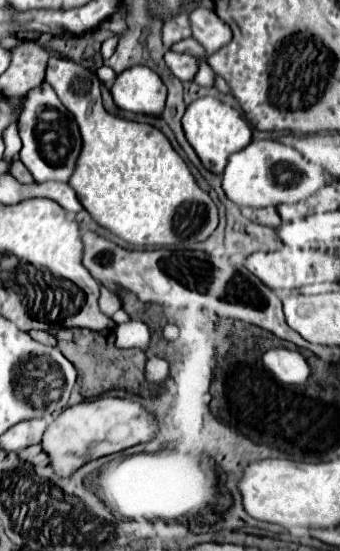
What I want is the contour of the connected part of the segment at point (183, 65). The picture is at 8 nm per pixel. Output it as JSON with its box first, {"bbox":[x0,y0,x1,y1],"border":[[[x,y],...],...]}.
{"bbox":[165,51,199,81],"border":[[[167,51],[165,53],[165,63],[171,69],[173,75],[177,75],[181,81],[193,81],[197,69],[199,69],[199,59],[193,55],[181,55]]]}

